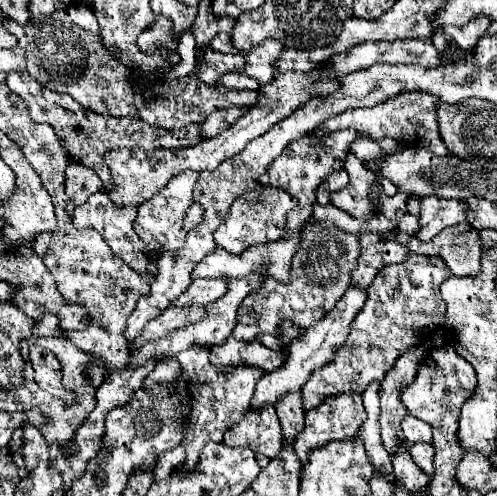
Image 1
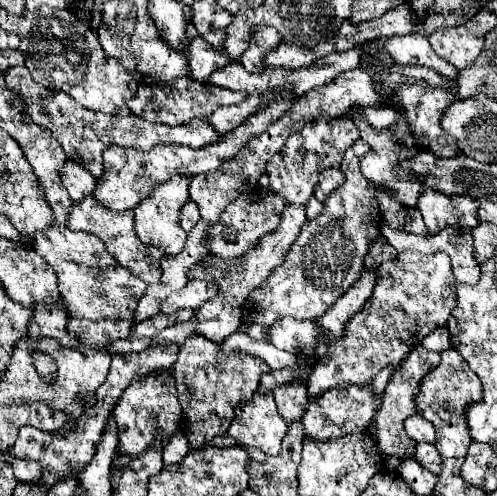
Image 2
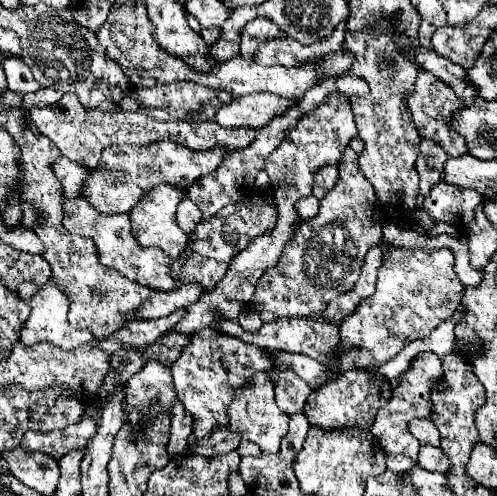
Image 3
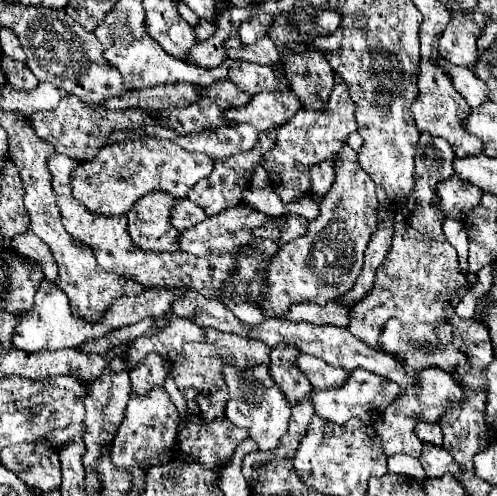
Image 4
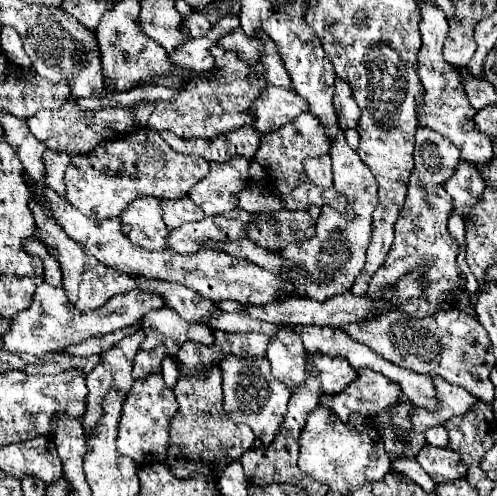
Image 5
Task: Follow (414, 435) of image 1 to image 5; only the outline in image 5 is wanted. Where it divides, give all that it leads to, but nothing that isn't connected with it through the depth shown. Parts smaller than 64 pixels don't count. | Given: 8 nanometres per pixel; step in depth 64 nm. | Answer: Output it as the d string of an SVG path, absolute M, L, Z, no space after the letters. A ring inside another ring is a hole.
M432 426L428 430L424 430L424 438L428 444L434 444L434 446L446 446L448 444L448 432L444 426Z

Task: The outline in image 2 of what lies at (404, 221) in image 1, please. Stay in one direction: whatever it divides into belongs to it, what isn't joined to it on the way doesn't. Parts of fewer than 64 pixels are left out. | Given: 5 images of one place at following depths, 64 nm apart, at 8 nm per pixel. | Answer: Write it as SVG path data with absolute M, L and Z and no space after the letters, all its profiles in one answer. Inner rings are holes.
M409 208L405 218L404 231L416 235L427 235L427 228L423 222L422 215L416 208Z

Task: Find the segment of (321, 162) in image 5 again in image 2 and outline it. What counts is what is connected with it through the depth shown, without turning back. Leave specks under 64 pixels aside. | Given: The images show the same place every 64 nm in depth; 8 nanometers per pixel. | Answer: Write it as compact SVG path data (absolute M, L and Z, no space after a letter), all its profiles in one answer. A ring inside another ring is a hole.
M330 168L330 170L324 170L320 174L320 182L316 186L316 192L314 196L324 202L328 198L328 194L332 190L336 190L340 184L344 184L344 172L340 172L340 168Z

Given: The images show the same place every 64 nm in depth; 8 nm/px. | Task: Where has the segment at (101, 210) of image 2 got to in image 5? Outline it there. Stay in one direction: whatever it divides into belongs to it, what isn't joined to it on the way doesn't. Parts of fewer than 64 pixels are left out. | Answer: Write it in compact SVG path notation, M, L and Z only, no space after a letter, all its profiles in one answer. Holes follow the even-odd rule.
M44 188L42 194L50 202L50 206L54 210L54 218L62 224L64 232L74 242L78 242L80 246L90 250L96 256L96 260L100 260L104 266L114 268L118 272L126 272L128 276L146 276L146 280L176 282L176 284L184 284L184 286L196 290L200 296L204 296L208 300L214 300L214 302L238 300L248 306L268 304L280 292L284 292L288 296L294 294L294 286L290 280L286 280L274 272L266 272L264 268L260 268L256 264L248 264L248 260L236 260L236 258L228 256L226 252L212 252L210 248L200 248L196 254L176 254L172 250L148 252L144 248L136 248L124 236L124 232L120 232L120 218L108 218L108 220L98 222L98 220L92 220L92 218L76 212L76 208L72 208L72 204L68 204L68 200L64 200L64 196L58 196L50 188Z

